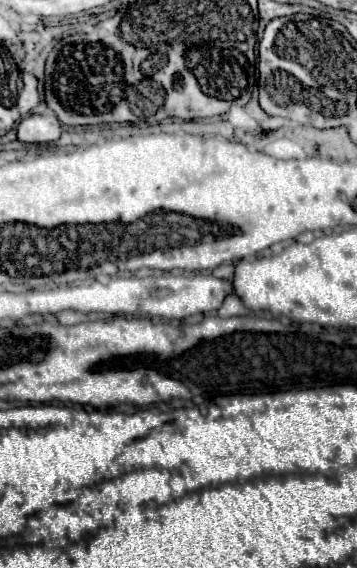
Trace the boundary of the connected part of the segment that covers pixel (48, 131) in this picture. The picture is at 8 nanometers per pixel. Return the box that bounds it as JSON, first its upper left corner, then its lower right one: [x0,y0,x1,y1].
[18,115,60,143]

